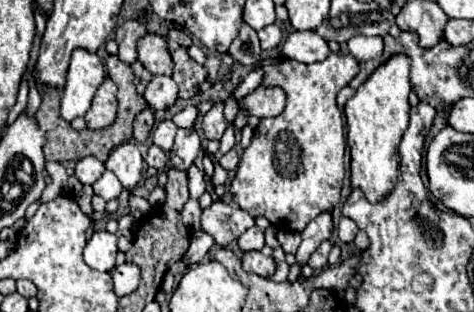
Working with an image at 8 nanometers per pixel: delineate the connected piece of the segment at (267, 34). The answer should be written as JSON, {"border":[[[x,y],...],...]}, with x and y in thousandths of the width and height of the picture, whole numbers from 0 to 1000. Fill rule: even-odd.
{"border":[[[563,80],[546,93],[546,125],[551,125],[555,163],[576,163],[593,138],[593,93],[584,80]]]}

